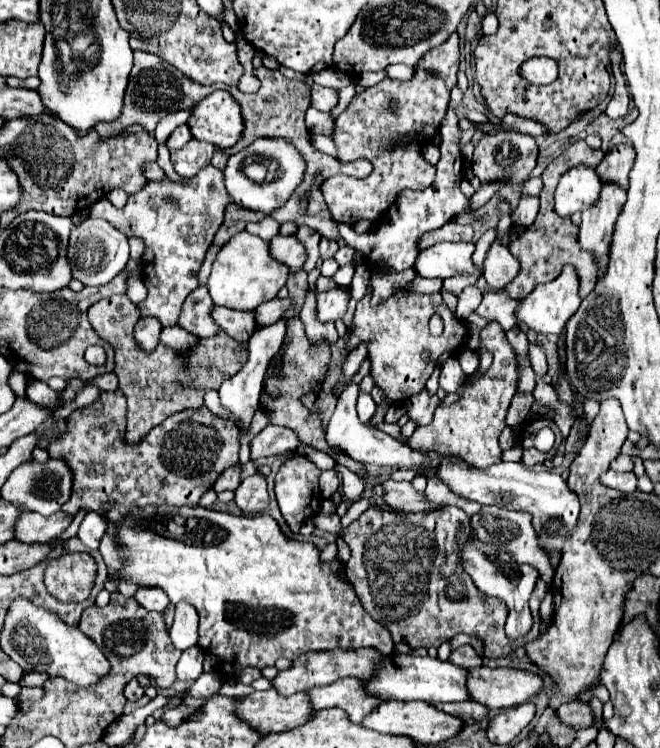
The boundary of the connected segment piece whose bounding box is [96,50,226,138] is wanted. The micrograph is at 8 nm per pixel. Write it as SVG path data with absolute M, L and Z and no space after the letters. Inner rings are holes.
M134 50L134 70L130 74L130 82L126 88L126 96L124 96L124 108L122 114L114 120L114 122L98 122L96 130L100 136L108 138L108 136L118 136L120 130L124 130L130 124L142 124L148 132L152 132L156 128L156 124L172 114L174 110L190 110L192 106L196 106L204 96L210 96L214 90L224 88L226 84L212 84L212 86L202 86L198 82L188 80L180 70L176 70L174 66L170 66L168 62L160 60L154 54L142 52L142 50Z

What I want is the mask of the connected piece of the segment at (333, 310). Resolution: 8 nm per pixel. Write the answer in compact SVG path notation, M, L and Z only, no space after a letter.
M316 290L316 318L318 322L336 322L346 314L348 306L348 292L344 290L328 290L328 292L318 292Z

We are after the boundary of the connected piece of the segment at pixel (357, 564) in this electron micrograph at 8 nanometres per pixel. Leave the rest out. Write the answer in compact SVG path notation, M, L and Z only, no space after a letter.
M378 506L368 508L364 514L360 514L358 520L354 520L350 526L342 528L340 518L336 514L324 516L318 514L314 518L316 528L326 532L338 532L342 540L350 546L352 558L344 566L346 578L354 584L356 594L366 608L366 612L384 624L392 636L394 642L408 640L412 648L438 648L440 644L448 642L456 634L468 634L484 644L484 658L496 660L512 654L522 644L516 644L506 638L504 634L504 622L508 618L508 606L498 600L482 594L470 574L458 566L458 538L472 538L472 524L470 518L456 506L442 506L430 512L396 512L396 510L380 510Z

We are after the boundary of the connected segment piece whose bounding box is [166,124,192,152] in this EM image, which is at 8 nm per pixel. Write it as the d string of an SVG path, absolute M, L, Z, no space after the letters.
M182 124L182 126L178 126L172 134L170 134L170 138L168 138L168 142L166 142L166 146L168 146L168 150L172 152L172 150L178 150L178 148L182 148L182 146L186 146L186 142L192 138L192 134L190 134L190 128L186 126L186 124Z

